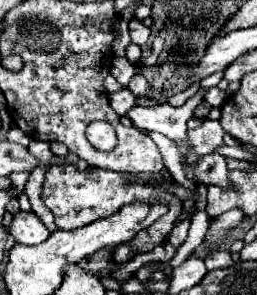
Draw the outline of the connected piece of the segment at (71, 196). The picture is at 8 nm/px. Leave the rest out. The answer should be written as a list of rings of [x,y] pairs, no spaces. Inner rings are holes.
[[[54,166],[54,168],[50,168],[50,172],[46,172],[42,200],[52,210],[54,222],[62,230],[74,230],[74,228],[86,226],[98,218],[106,218],[106,216],[118,212],[118,208],[122,208],[124,204],[130,204],[134,200],[144,200],[144,202],[162,200],[168,204],[170,212],[166,216],[162,216],[162,220],[156,220],[156,224],[152,224],[148,230],[140,232],[132,240],[136,254],[150,252],[156,246],[166,242],[166,238],[174,226],[174,220],[180,216],[180,200],[176,196],[158,192],[158,188],[150,188],[148,184],[144,184],[144,178],[148,178],[148,176],[160,176],[160,172],[158,174],[120,174],[120,172],[110,172],[110,170],[100,170],[100,168],[90,168],[88,172],[78,172],[72,166],[66,166],[66,168]],[[128,178],[134,178],[134,182],[128,182]]]

